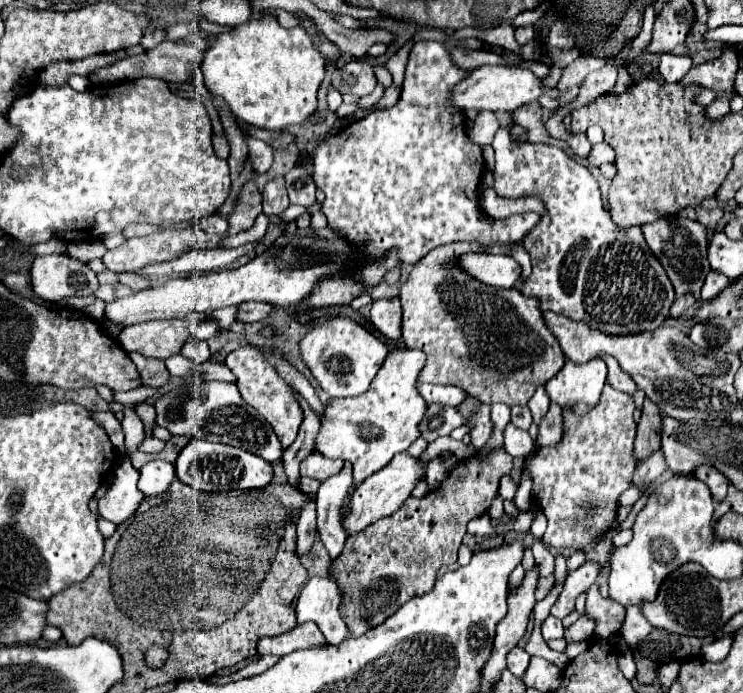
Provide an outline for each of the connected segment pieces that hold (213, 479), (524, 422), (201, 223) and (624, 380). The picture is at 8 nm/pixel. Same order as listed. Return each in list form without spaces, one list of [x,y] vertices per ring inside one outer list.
[[[193,439],[177,457],[175,461],[175,473],[179,481],[191,485],[199,491],[231,491],[231,489],[253,489],[253,487],[265,487],[271,477],[273,469],[271,463],[265,463],[257,455],[249,455],[247,451],[223,445],[223,443],[211,443],[211,441],[197,441]]]
[[[511,407],[511,423],[523,431],[529,431],[533,419],[531,419],[531,411],[529,407]]]
[[[215,213],[215,215],[209,215],[209,217],[203,217],[203,219],[195,221],[195,227],[199,227],[205,233],[223,235],[225,233],[225,227],[227,227],[227,221],[225,221],[225,217],[221,217],[221,215]]]
[[[605,357],[605,361],[607,361],[607,367],[609,367],[609,377],[607,377],[607,381],[611,383],[611,387],[617,389],[617,391],[623,391],[623,393],[635,395],[637,389],[635,389],[633,379],[631,379],[629,375],[625,375],[625,371],[621,371],[621,367],[617,365],[615,359]]]

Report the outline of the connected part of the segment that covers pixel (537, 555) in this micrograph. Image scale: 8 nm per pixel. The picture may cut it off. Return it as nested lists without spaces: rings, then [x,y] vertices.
[[[535,541],[535,545],[532,546],[532,552],[535,561],[539,563],[539,575],[549,575],[553,571],[553,565],[555,565],[555,557],[553,553],[547,549],[547,545]]]

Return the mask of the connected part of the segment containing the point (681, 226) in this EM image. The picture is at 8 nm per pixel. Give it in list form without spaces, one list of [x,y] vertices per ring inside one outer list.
[[[679,213],[679,215],[663,215],[653,223],[645,223],[641,229],[649,249],[655,253],[655,257],[667,271],[677,295],[683,295],[683,291],[693,291],[693,295],[697,295],[699,299],[701,285],[705,281],[707,271],[711,269],[707,261],[707,227]]]

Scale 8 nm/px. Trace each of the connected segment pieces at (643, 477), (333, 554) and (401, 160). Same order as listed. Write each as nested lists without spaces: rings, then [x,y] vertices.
[[[657,451],[655,455],[651,455],[649,459],[645,459],[645,461],[641,461],[641,463],[637,465],[635,475],[633,475],[633,483],[631,483],[631,485],[643,489],[647,483],[651,483],[651,481],[655,481],[657,477],[661,477],[665,469],[667,469],[665,459],[663,459],[661,451]]]
[[[345,462],[345,467],[339,475],[321,483],[317,491],[317,531],[331,559],[337,559],[343,551],[347,533],[337,519],[337,511],[341,503],[345,503],[347,487],[353,481],[353,465]]]
[[[419,41],[409,53],[403,91],[393,107],[377,109],[365,119],[345,125],[339,133],[315,139],[299,153],[299,159],[313,161],[315,185],[327,195],[321,211],[327,215],[329,227],[337,227],[355,243],[365,245],[365,257],[369,261],[383,257],[391,247],[397,247],[401,261],[409,265],[449,241],[515,243],[537,223],[537,213],[521,213],[507,219],[495,219],[493,223],[487,223],[477,215],[477,185],[483,169],[481,145],[467,139],[463,113],[449,103],[449,91],[465,75],[467,71],[461,71],[451,63],[445,45]]]

